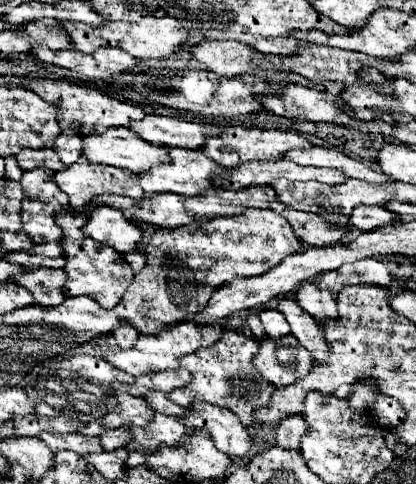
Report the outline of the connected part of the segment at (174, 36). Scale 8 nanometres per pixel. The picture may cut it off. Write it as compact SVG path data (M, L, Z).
M142 16L140 22L128 22L128 20L120 20L120 22L106 22L98 28L82 24L82 22L60 22L62 30L70 36L70 48L78 50L78 52L92 52L98 46L112 46L112 48L120 48L136 58L168 58L176 48L180 48L182 44L186 44L186 36L188 32L184 30L184 26L170 16Z

